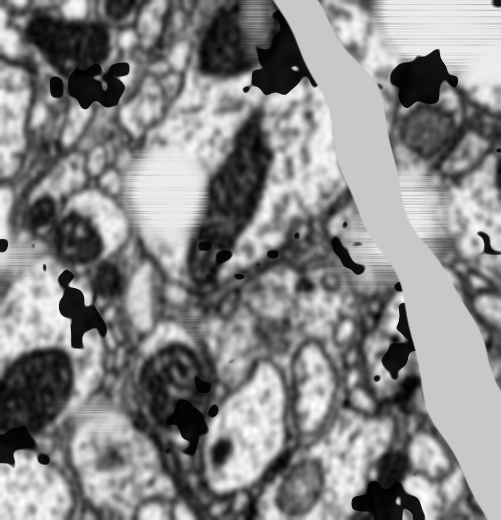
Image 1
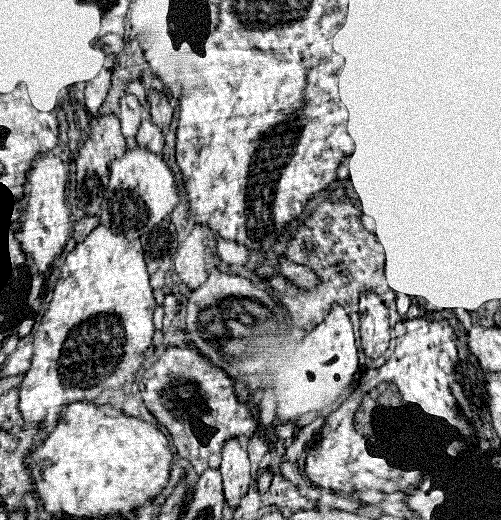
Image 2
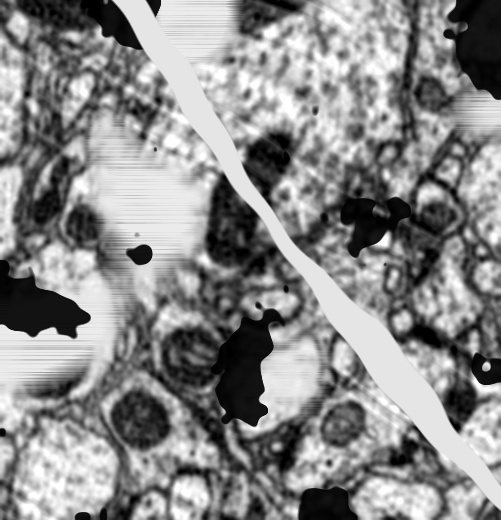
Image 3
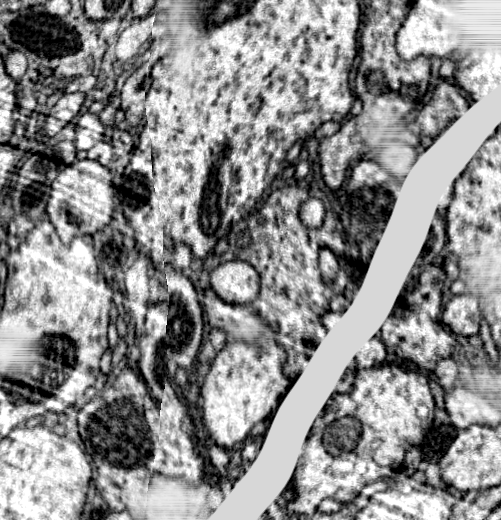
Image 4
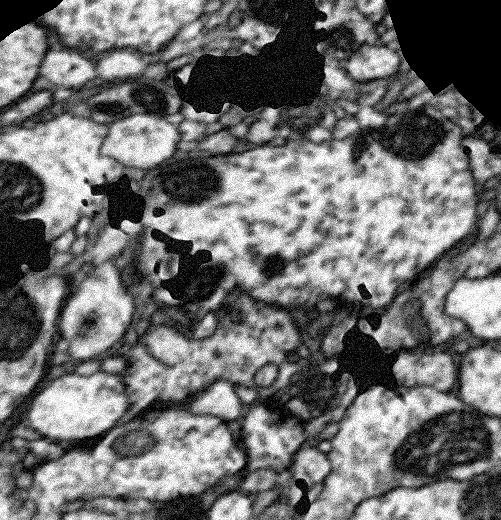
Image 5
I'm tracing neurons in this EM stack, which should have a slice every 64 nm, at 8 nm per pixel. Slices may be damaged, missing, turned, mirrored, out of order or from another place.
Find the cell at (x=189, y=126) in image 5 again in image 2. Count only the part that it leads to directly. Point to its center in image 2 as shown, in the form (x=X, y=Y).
(x=151, y=137)

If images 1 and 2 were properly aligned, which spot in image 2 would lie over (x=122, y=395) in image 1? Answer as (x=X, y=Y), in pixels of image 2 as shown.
(x=178, y=340)

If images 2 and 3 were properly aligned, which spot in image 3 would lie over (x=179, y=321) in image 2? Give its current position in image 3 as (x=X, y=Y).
(x=142, y=348)

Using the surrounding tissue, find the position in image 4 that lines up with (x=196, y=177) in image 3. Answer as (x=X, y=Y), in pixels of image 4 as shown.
(x=188, y=163)

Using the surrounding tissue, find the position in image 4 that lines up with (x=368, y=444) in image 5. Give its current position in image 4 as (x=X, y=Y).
(x=489, y=240)

